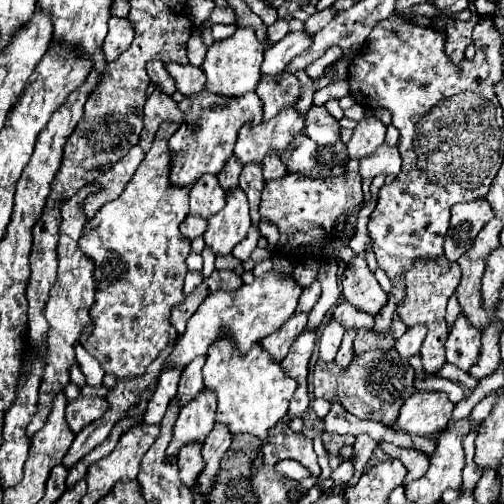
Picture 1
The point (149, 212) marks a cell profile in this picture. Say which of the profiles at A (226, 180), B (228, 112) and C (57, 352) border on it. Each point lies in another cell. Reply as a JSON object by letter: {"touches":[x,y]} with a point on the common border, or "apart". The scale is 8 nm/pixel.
{"A":"apart","B":{"touches":[169,164]},"C":{"touches":[93,270]}}

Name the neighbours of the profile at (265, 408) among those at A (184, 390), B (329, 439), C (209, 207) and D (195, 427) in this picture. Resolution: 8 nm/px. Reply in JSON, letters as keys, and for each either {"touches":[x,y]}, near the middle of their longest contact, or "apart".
{"A":{"touches":[201,372]},"B":"apart","C":"apart","D":{"touches":[216,401]}}

